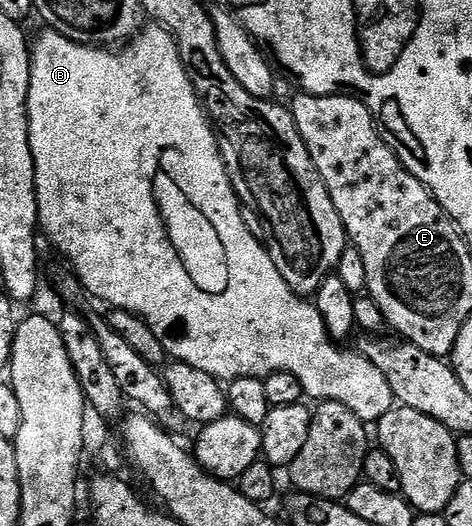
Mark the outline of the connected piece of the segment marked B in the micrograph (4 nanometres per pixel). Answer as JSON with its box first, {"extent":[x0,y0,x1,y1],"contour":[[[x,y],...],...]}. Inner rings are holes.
{"extent":[28,22,394,422],"contour":[[[152,22],[149,25],[149,28],[148,25],[141,27],[139,33],[119,50],[79,44],[60,32],[51,30],[44,30],[31,45],[28,141],[34,154],[36,197],[43,235],[45,232],[57,250],[72,263],[71,271],[83,284],[85,293],[92,295],[93,292],[98,299],[112,304],[108,306],[113,309],[121,308],[141,316],[146,326],[154,330],[158,342],[162,342],[165,353],[173,361],[195,366],[198,370],[206,370],[206,374],[221,382],[247,376],[263,378],[273,372],[289,372],[294,374],[294,378],[298,378],[298,382],[304,388],[305,397],[313,396],[316,402],[325,400],[340,402],[365,422],[381,420],[394,407],[392,391],[386,378],[382,378],[378,366],[371,364],[359,352],[355,350],[347,352],[344,346],[338,346],[337,341],[329,336],[322,314],[318,314],[315,303],[311,299],[296,295],[294,290],[290,290],[290,286],[286,286],[286,278],[278,274],[278,266],[274,266],[274,258],[270,258],[262,240],[246,228],[246,222],[242,222],[240,213],[241,202],[236,197],[236,191],[232,189],[220,153],[220,145],[216,143],[216,133],[204,105],[194,90],[192,79],[188,77],[188,70],[182,62],[176,40],[159,24]]]}

